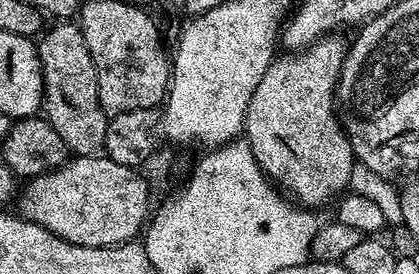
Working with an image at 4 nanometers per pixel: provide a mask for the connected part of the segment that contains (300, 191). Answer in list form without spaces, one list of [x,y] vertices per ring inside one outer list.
[[[332,34],[325,39],[319,40],[318,43],[303,49],[303,51],[296,50],[291,54],[284,54],[288,56],[283,56],[283,54],[277,55],[273,59],[272,65],[266,70],[266,74],[262,74],[262,82],[258,82],[258,90],[254,90],[254,98],[250,98],[248,109],[246,110],[246,118],[244,119],[243,135],[246,137],[249,146],[252,147],[256,165],[268,175],[268,179],[276,185],[277,189],[283,190],[289,197],[296,196],[292,197],[295,203],[309,210],[320,210],[323,204],[330,203],[329,205],[331,205],[348,188],[348,179],[352,173],[352,168],[358,163],[356,157],[352,154],[352,147],[348,141],[347,134],[344,132],[344,128],[340,124],[340,117],[338,115],[336,84],[340,80],[340,71],[344,65],[346,55],[346,44],[343,44],[340,39],[339,35]]]

